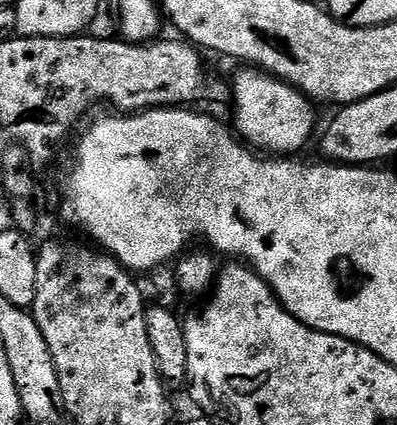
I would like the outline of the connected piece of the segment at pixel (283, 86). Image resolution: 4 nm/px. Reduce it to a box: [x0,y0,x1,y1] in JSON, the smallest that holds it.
[231,68,317,156]

